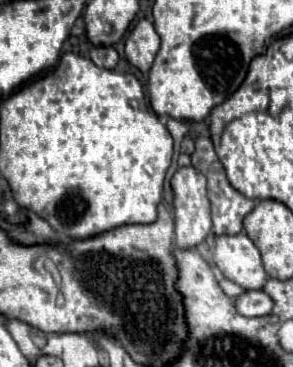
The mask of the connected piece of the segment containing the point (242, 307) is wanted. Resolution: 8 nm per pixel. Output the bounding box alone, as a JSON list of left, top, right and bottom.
[235,291,273,317]

